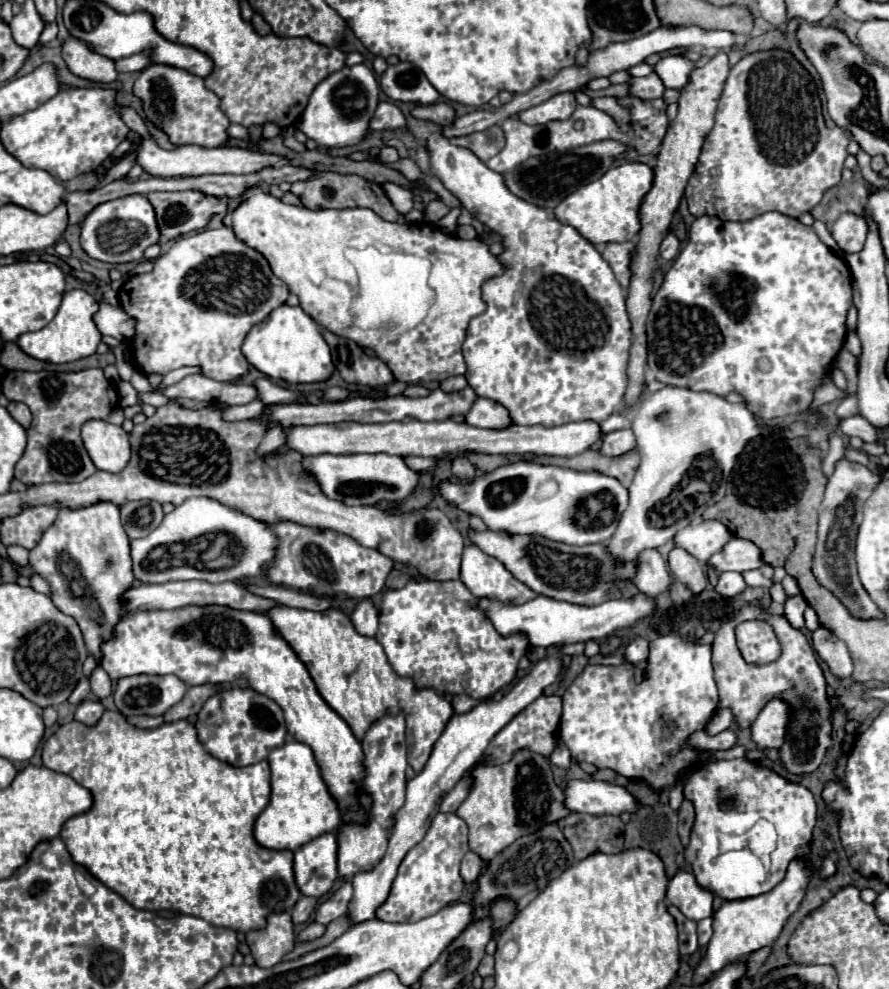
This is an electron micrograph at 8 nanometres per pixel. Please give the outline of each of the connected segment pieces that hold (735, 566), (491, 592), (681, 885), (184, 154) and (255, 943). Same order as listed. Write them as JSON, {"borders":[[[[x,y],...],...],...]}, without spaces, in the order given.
{"borders":[[[[732,537],[732,541],[728,541],[728,545],[724,545],[724,549],[720,553],[714,553],[708,561],[710,567],[714,567],[716,571],[750,571],[750,569],[758,569],[764,565],[762,553],[758,549],[756,543],[748,541],[748,539],[740,539],[740,537]]],[[[476,545],[464,547],[460,579],[476,597],[496,597],[496,601],[530,601],[538,597],[498,559],[486,555]]],[[[680,871],[668,885],[666,901],[676,905],[688,919],[702,921],[704,917],[712,917],[712,893],[702,889],[692,873]]],[[[144,139],[140,143],[140,151],[136,157],[136,163],[142,165],[146,173],[152,177],[196,177],[196,175],[208,175],[208,173],[232,173],[232,175],[246,175],[260,171],[264,167],[282,167],[286,161],[282,157],[260,153],[260,151],[246,151],[246,149],[232,149],[232,147],[216,147],[216,149],[204,149],[200,145],[180,145],[170,151],[160,149],[152,139]]],[[[272,913],[268,925],[246,933],[246,943],[258,967],[272,967],[294,949],[294,925],[290,913]]]]}

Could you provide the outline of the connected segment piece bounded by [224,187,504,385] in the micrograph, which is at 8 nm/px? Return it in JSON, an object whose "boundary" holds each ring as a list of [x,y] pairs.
{"boundary":[[[260,187],[246,191],[242,203],[226,213],[224,223],[234,229],[238,239],[268,259],[274,275],[288,285],[290,293],[298,295],[300,307],[322,329],[372,349],[390,367],[398,381],[416,385],[466,373],[462,343],[470,319],[486,309],[486,303],[482,301],[482,285],[504,273],[504,265],[490,253],[484,241],[466,241],[446,235],[440,227],[428,223],[390,223],[378,217],[372,209],[310,211],[306,207],[286,205]]]}

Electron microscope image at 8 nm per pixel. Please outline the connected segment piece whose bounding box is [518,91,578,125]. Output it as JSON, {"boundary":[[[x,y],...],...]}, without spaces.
{"boundary":[[[566,91],[566,93],[558,93],[558,95],[550,97],[548,101],[540,103],[536,107],[522,111],[518,117],[528,125],[542,125],[542,123],[548,123],[554,119],[562,121],[574,113],[576,105],[578,103],[574,99],[574,91]]]}

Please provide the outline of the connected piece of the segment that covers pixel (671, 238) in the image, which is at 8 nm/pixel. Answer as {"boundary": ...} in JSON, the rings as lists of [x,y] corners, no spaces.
{"boundary":[[[670,231],[668,233],[668,237],[662,241],[662,245],[660,245],[660,257],[662,259],[674,259],[676,257],[676,253],[678,253],[678,249],[680,249],[680,243],[678,243],[678,239],[676,239],[676,235]]]}

